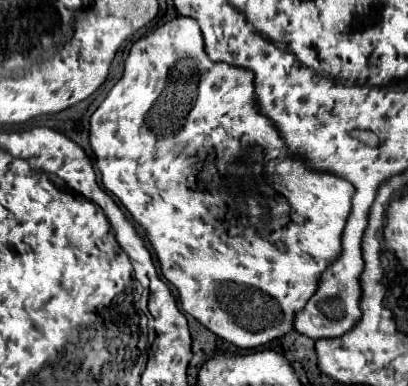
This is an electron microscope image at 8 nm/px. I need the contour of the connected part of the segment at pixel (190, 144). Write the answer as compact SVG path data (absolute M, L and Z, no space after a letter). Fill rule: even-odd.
M175 17L173 21L167 21L165 25L157 27L153 33L137 39L131 45L131 51L125 59L123 77L111 87L111 91L107 93L103 103L91 115L91 129L89 129L89 143L97 157L95 161L97 161L97 169L101 171L103 187L121 201L121 205L129 211L133 221L137 221L137 225L141 225L141 229L145 231L145 237L149 239L149 243L159 259L163 277L171 285L175 285L179 291L181 309L185 313L189 313L191 317L195 317L201 325L205 325L217 337L237 345L239 349L257 349L257 347L293 331L293 319L299 311L303 311L303 305L307 305L307 301L315 293L315 287L319 283L319 277L323 275L323 269L331 267L331 263L335 263L341 255L341 233L343 233L345 225L339 225L339 209L335 209L335 205L351 205L351 197L355 193L355 187L347 179L341 179L341 177L339 177L339 181L311 181L311 177L319 177L319 171L309 169L303 163L303 159L297 161L295 155L289 153L287 143L281 139L281 135L279 135L277 127L271 123L271 119L267 119L265 115L259 113L251 77L253 77L253 73L249 69L233 67L229 63L209 61L209 57L203 49L203 35L201 35L199 23L193 21L191 17ZM282 196L291 203L291 223L275 233L271 232L271 235L267 235L267 237L261 237L259 233L262 234L266 229L263 225L267 226L271 221L269 199L281 199L282 201ZM233 225L241 225L241 227L235 237L229 237L227 231Z

